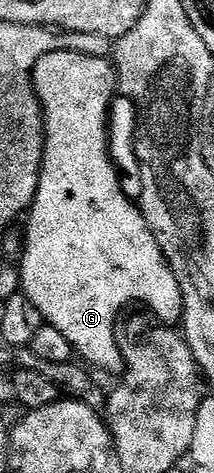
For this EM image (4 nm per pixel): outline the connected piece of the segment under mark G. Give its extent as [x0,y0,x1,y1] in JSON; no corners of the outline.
[18,50,184,374]

